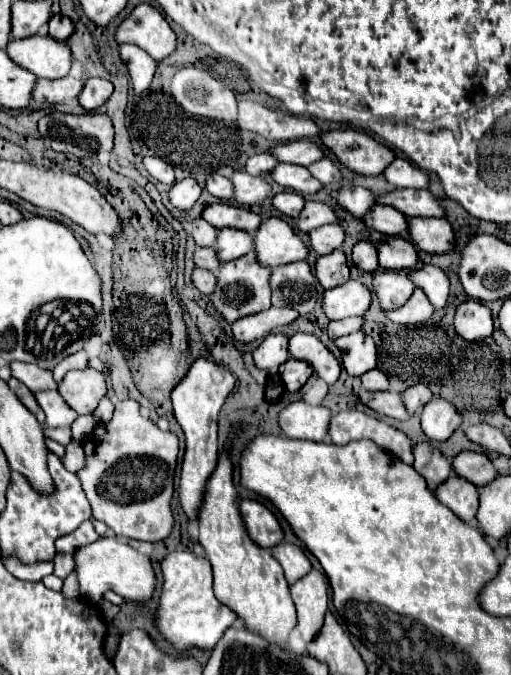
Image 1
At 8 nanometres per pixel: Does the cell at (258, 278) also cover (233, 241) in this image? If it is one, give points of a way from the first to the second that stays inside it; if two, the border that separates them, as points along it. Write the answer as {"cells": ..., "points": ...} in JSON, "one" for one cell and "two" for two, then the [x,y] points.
{"cells":"two","points":[[220,264],[232,262],[234,259],[239,259],[240,257],[247,255],[248,253],[250,253],[250,251],[253,250]]}

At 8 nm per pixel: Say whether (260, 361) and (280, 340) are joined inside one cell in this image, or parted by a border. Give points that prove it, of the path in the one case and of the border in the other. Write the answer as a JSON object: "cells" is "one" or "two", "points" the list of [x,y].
{"cells":"one","points":[[261,361]]}

